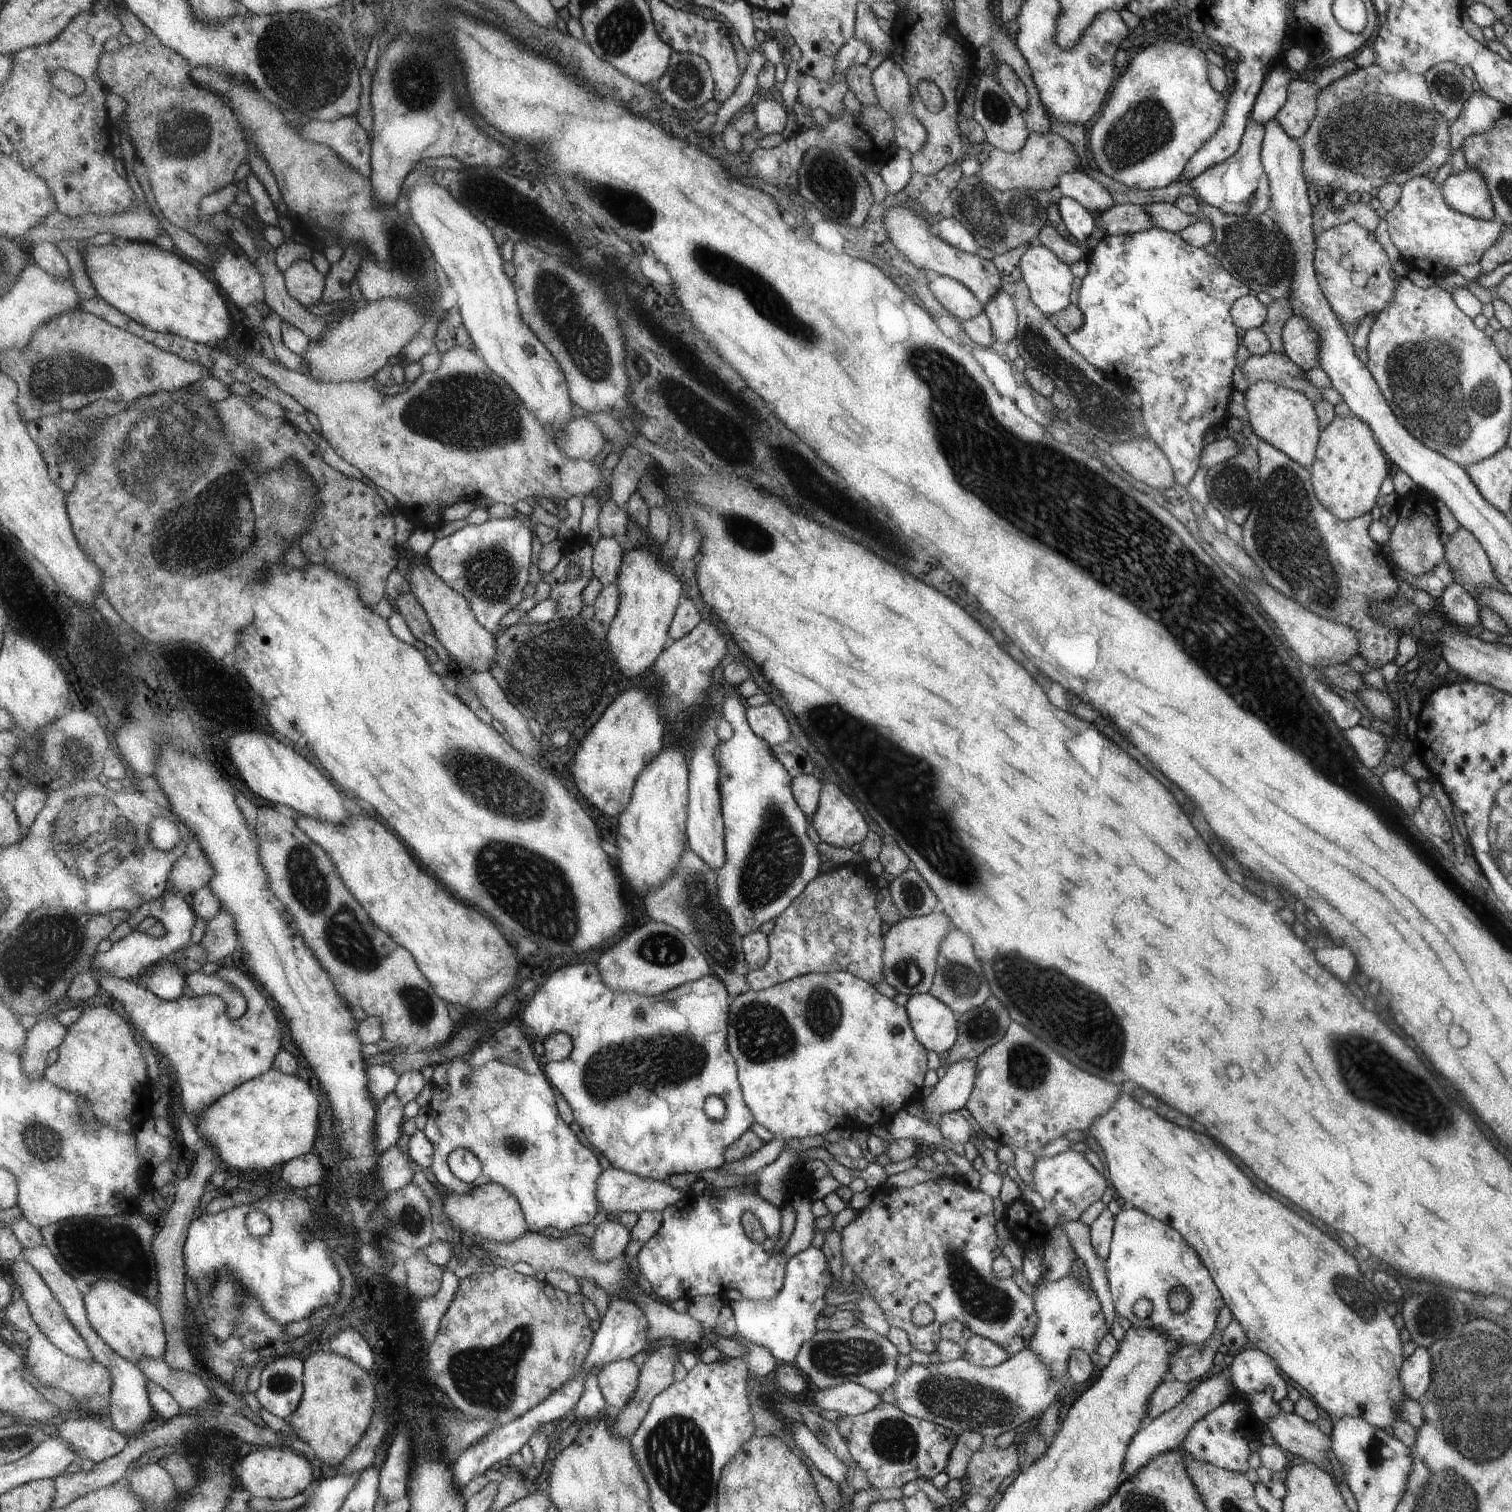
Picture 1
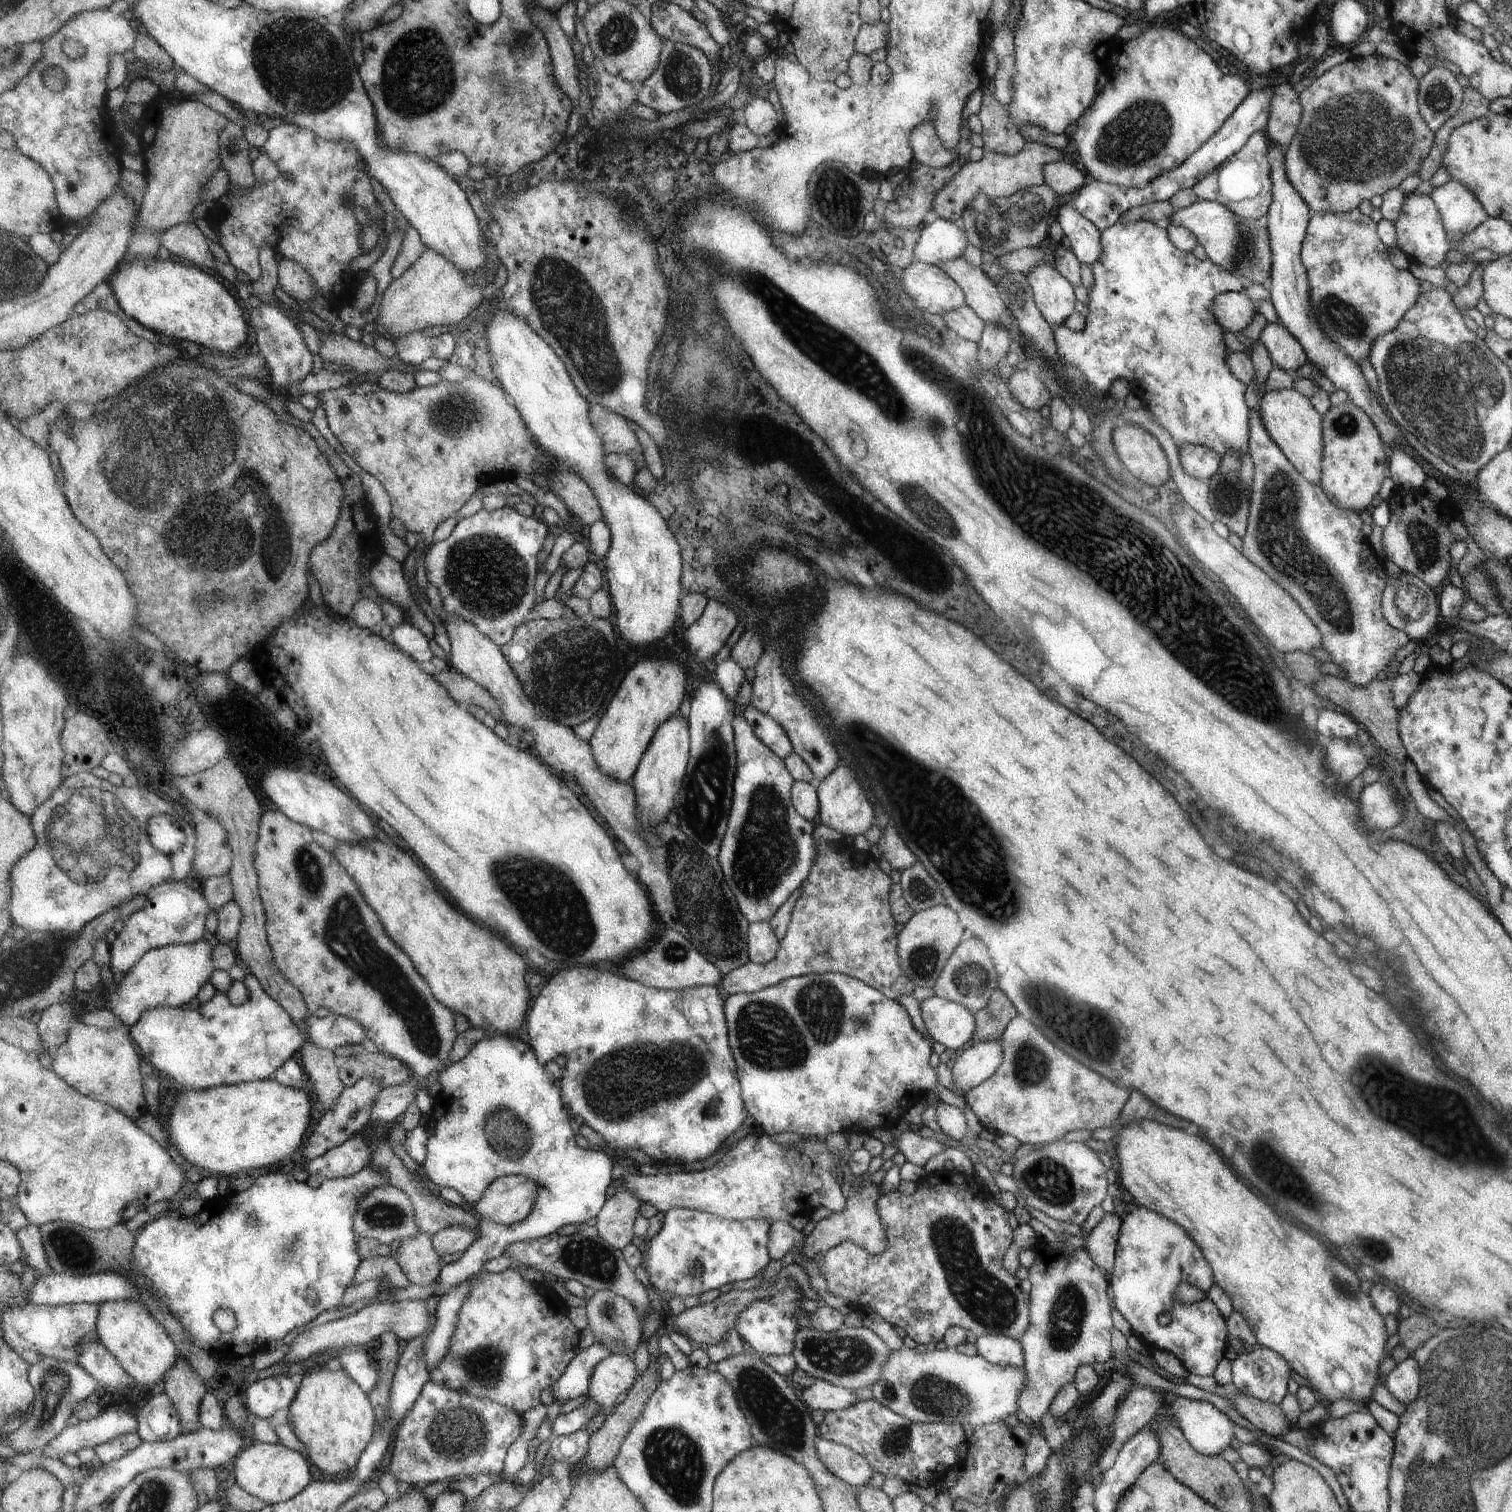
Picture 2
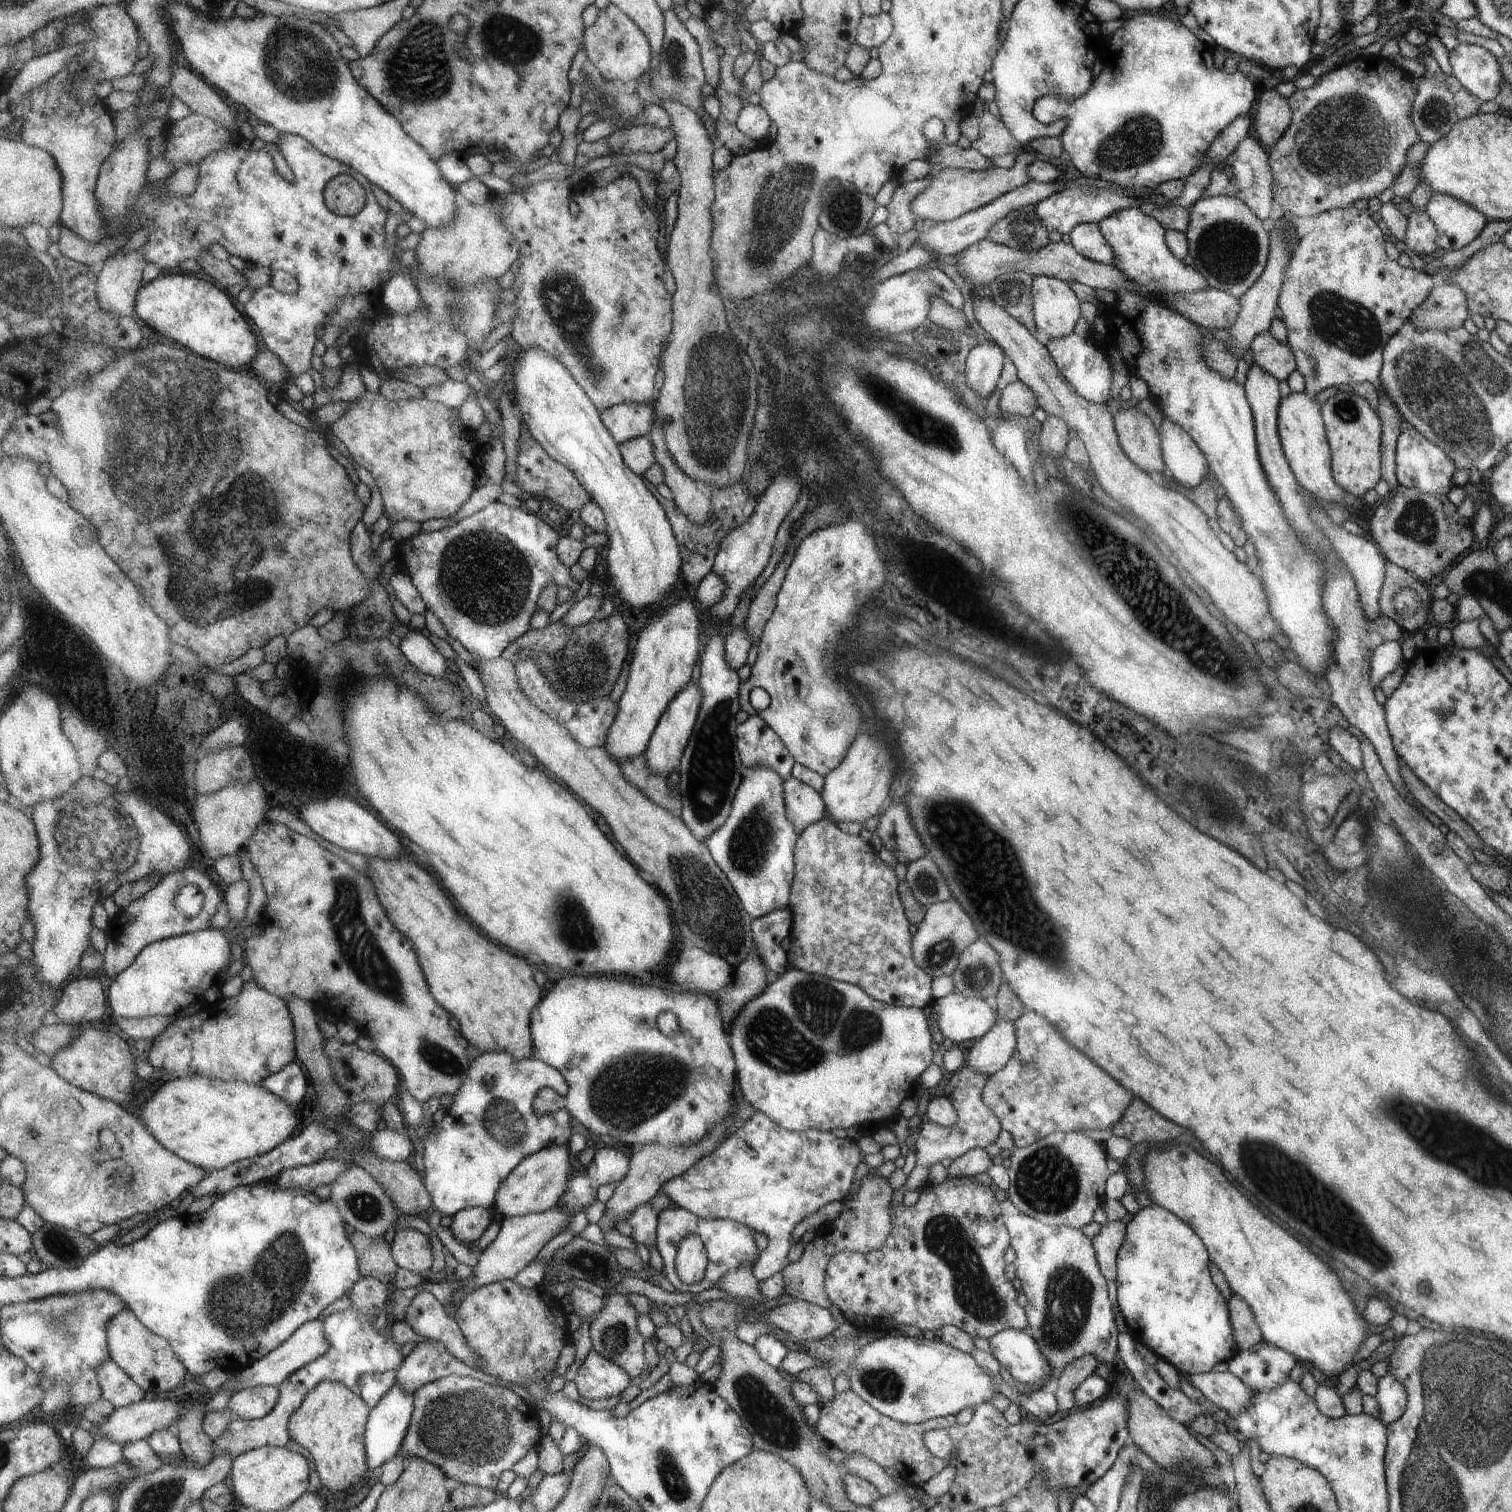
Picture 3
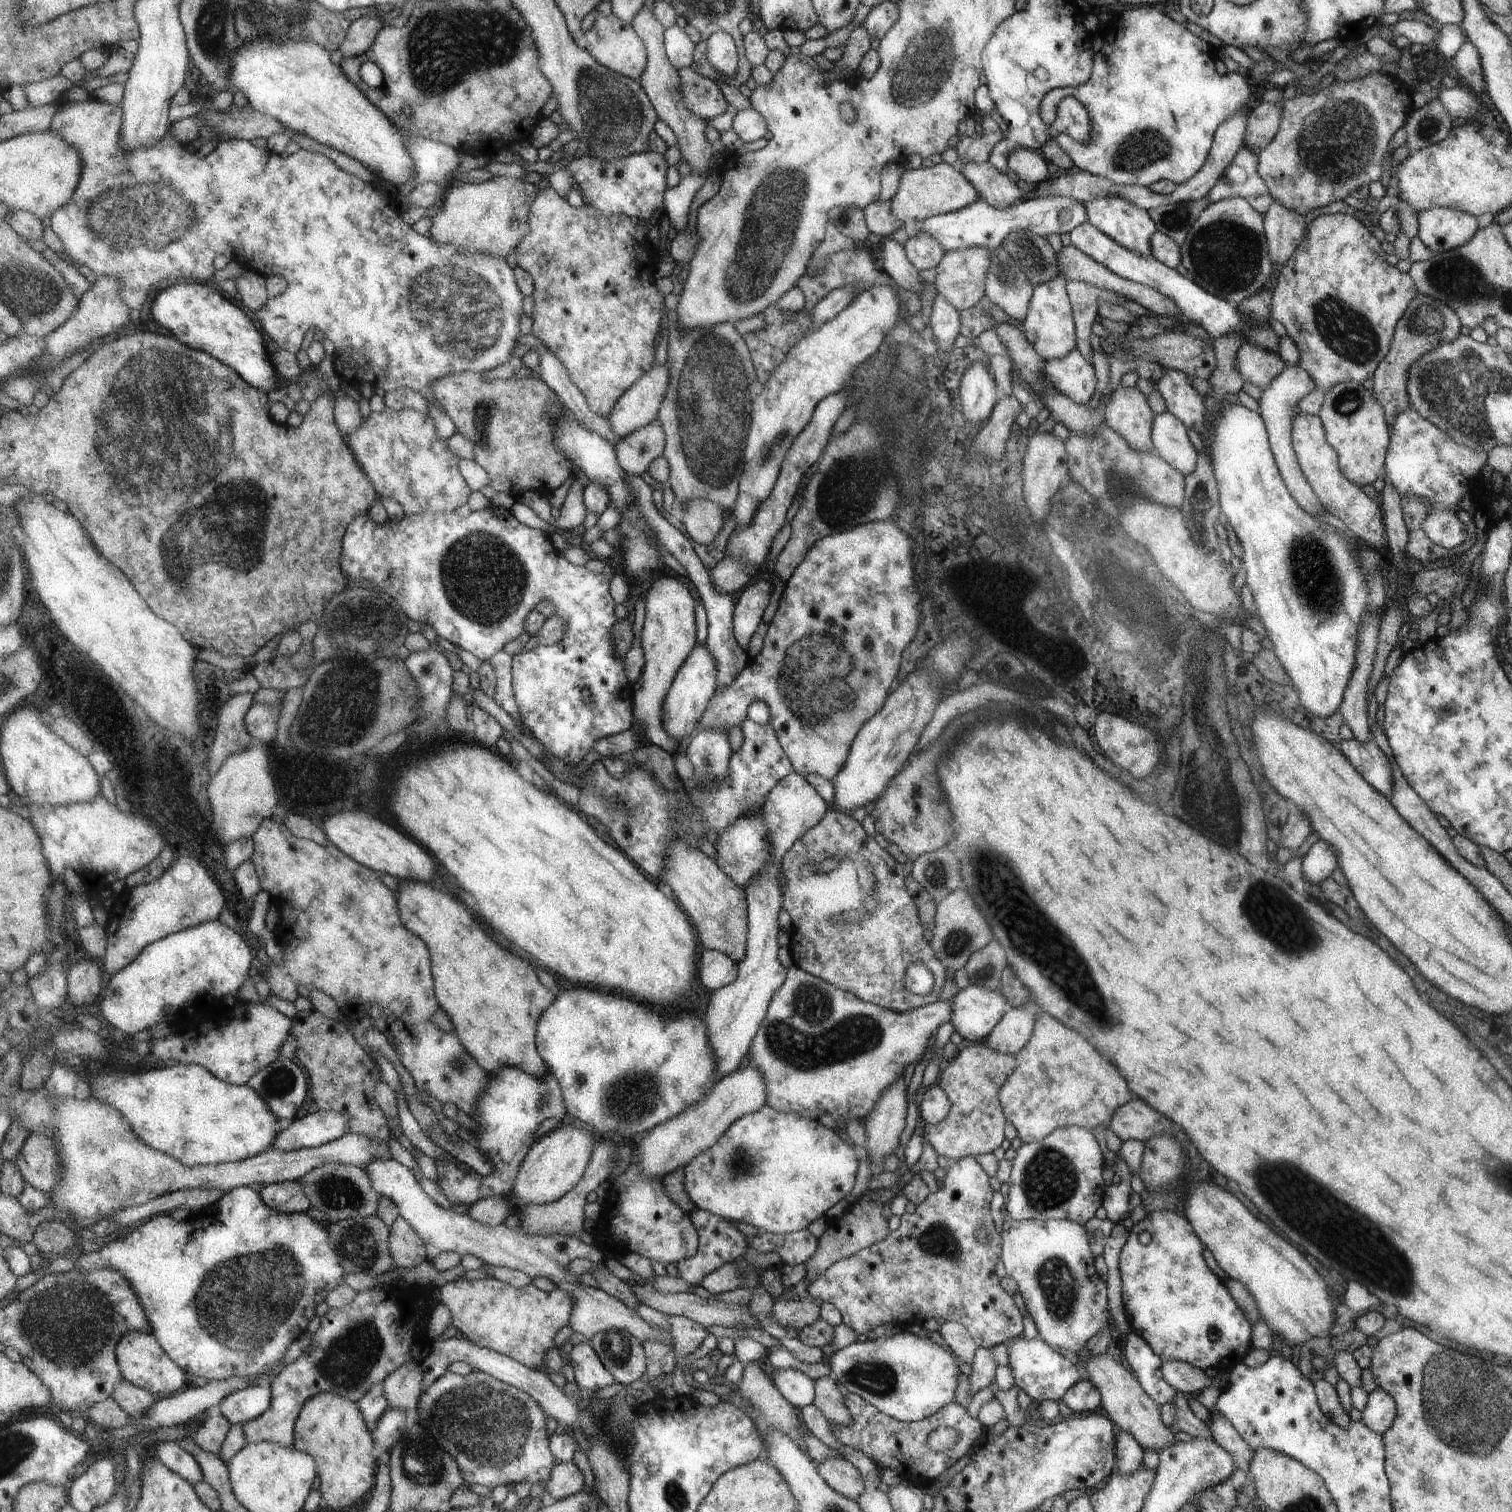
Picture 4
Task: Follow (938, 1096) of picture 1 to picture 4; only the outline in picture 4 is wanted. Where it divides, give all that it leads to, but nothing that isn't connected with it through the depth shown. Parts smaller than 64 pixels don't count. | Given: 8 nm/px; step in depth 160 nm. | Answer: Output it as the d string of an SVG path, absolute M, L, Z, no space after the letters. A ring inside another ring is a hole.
M1033 1000L1010 1008L986 1036L984 1045L995 1052L1014 1055L1030 1040L1030 1030L1038 1012L1039 1008Z

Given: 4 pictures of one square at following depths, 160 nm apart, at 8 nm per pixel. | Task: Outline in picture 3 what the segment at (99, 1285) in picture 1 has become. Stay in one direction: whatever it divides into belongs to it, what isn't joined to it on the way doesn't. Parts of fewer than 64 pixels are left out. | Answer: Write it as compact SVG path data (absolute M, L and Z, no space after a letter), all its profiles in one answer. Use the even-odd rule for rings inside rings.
M123 1309L106 1327L111 1358L132 1376L145 1392L163 1394L177 1390L183 1384L188 1370L182 1358L174 1351L171 1341L145 1326L134 1310Z

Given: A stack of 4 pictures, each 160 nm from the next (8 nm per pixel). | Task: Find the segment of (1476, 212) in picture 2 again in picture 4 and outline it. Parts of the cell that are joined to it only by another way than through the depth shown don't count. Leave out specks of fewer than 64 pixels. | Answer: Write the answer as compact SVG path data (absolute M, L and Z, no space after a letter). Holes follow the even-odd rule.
M1433 207L1419 213L1416 235L1425 248L1438 254L1465 245L1477 230L1474 215L1447 207Z

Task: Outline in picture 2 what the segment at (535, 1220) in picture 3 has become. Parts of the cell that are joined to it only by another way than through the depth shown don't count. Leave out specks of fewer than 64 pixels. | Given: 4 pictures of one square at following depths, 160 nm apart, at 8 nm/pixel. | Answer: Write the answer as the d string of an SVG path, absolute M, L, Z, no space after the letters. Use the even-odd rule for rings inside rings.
M474 1276L459 1286L453 1287L445 1296L439 1300L436 1312L436 1323L433 1330L428 1334L423 1348L428 1369L438 1367L449 1354L452 1338L456 1331L461 1307L465 1298L470 1295L472 1280Z

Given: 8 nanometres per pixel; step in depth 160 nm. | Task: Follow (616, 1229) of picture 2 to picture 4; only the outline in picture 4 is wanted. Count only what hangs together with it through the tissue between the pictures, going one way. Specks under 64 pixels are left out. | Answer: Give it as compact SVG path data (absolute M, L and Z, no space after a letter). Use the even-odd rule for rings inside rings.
M751 1064L736 1068L721 1077L701 1101L690 1106L685 1113L653 1129L637 1145L644 1174L651 1179L664 1177L677 1168L685 1168L696 1156L709 1150L738 1118L759 1110L765 1104L766 1082L761 1071Z

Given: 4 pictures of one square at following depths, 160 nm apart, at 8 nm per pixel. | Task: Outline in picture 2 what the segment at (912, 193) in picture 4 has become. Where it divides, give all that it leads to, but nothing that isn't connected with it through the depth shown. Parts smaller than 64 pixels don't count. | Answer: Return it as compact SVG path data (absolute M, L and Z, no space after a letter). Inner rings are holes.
M1025 141L1023 148L1014 155L983 152L979 161L967 160L963 163L953 178L937 192L931 201L931 210L934 210L942 219L957 220L961 216L963 208L976 194L983 193L989 199L1005 198L1019 189L1043 184L1045 181L1043 166L1057 162L1057 160L1061 160L1059 149L1033 141Z

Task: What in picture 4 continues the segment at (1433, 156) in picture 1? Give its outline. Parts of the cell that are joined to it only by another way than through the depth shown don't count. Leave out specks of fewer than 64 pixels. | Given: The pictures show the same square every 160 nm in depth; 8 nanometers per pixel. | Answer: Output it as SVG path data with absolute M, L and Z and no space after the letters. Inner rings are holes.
M1371 73L1350 81L1325 81L1313 91L1305 91L1283 102L1282 122L1278 132L1265 149L1257 152L1258 173L1274 201L1300 215L1321 208L1330 202L1343 200L1362 184L1381 179L1381 160L1393 132L1404 124L1411 110L1409 89L1397 77L1387 73Z

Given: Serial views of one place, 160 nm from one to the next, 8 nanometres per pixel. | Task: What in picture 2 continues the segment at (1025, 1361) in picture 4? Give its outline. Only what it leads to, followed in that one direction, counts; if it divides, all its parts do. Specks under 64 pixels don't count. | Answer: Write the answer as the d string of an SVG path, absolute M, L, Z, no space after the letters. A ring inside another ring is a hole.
M979 1335L975 1340L977 1355L991 1364L1024 1367L1022 1343L1003 1335Z

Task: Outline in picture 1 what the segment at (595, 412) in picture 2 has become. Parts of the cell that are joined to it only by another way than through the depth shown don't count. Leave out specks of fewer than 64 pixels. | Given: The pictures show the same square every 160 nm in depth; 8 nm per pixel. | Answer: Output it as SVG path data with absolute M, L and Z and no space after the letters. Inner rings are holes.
M578 416L571 419L556 438L561 452L564 452L570 459L588 461L601 452L605 441L605 436L597 424Z

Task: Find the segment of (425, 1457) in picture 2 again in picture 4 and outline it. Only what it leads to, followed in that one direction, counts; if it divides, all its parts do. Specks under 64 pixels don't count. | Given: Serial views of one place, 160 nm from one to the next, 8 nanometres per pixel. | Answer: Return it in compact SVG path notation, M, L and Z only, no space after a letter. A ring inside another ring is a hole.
M473 1370L465 1376L447 1371L420 1396L417 1411L419 1421L425 1428L429 1426L429 1432L435 1436L437 1444L457 1460L463 1478L470 1486L486 1493L501 1485L541 1482L542 1492L553 1497L548 1492L548 1480L556 1467L550 1447L551 1436L547 1430L549 1416L527 1391L481 1371Z

